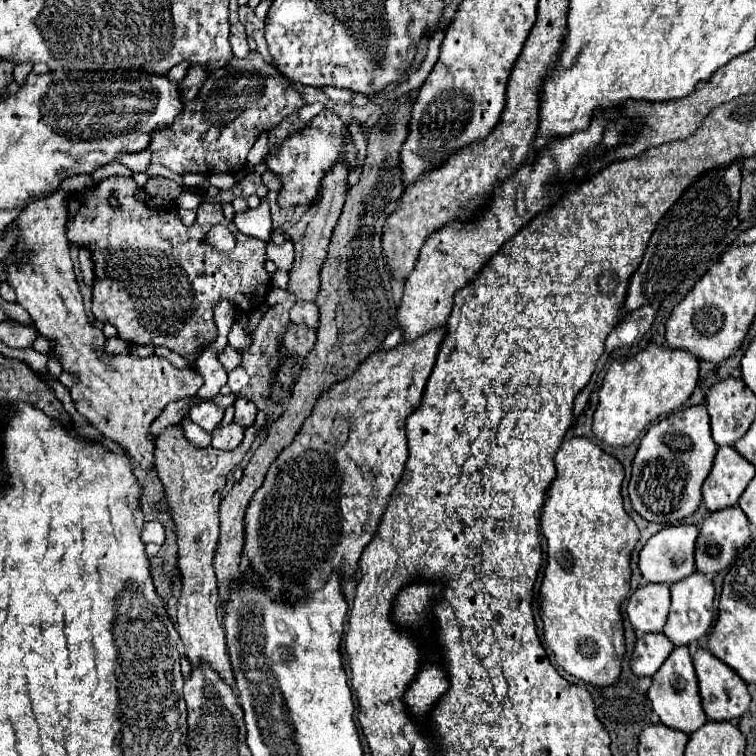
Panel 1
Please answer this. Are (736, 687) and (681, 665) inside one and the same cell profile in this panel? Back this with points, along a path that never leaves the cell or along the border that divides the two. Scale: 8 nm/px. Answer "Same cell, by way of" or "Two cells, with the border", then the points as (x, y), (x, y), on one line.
Two cells, with the border (692, 657), (695, 673), (699, 682), (699, 693), (701, 694), (703, 709), (705, 710), (705, 715), (707, 716), (708, 720)

